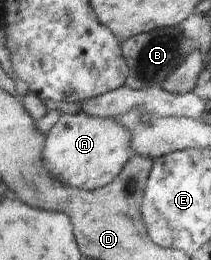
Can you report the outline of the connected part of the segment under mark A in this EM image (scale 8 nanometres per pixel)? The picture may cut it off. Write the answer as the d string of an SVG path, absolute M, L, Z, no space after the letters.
M61 112L59 120L46 137L43 159L47 169L66 186L82 190L94 190L111 183L120 175L134 153L131 130L114 118Z

